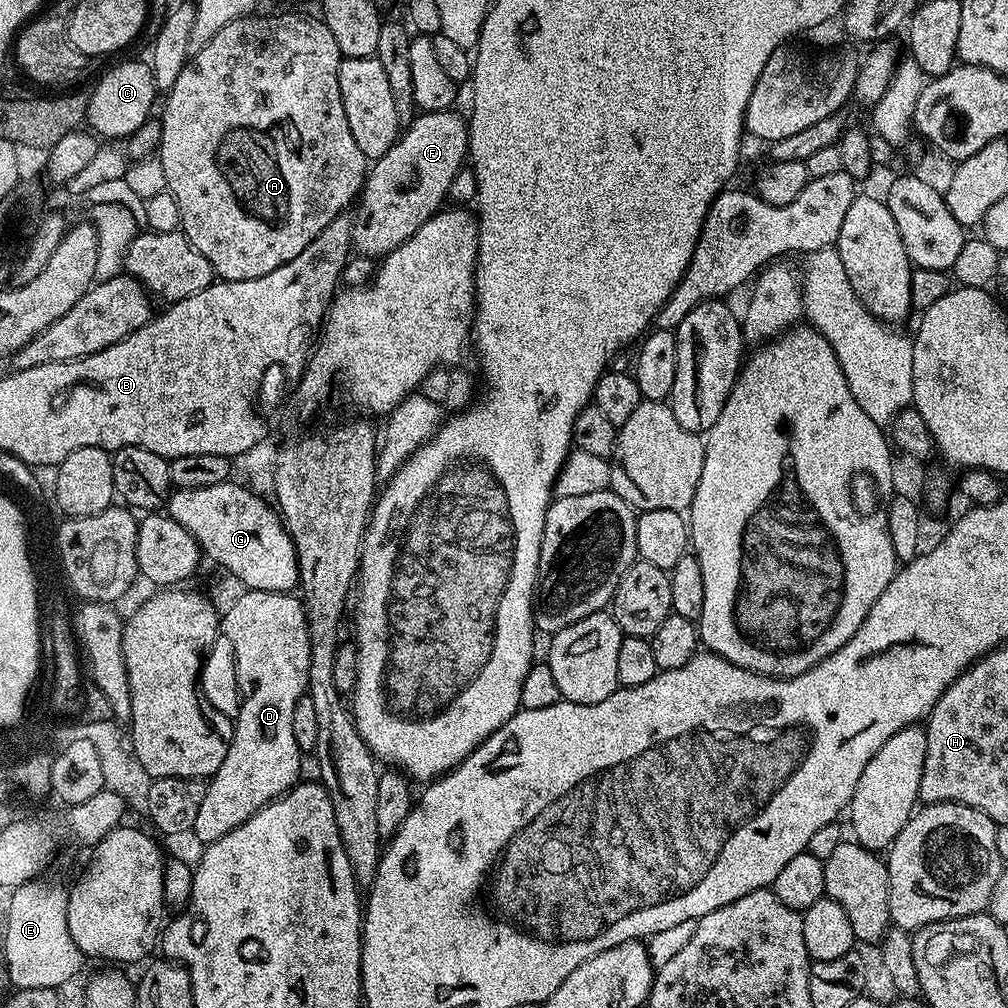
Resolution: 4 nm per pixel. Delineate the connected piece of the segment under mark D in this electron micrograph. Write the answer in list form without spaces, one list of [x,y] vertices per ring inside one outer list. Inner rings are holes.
[[[252,589],[242,592],[242,596],[237,595],[230,609],[223,611],[218,622],[219,633],[229,639],[234,644],[237,684],[241,694],[239,714],[233,721],[232,738],[228,744],[227,754],[222,760],[222,765],[215,774],[207,781],[206,795],[202,798],[202,803],[198,806],[198,815],[194,818],[194,826],[190,829],[191,835],[195,835],[203,845],[209,845],[218,838],[224,837],[230,830],[236,829],[244,821],[248,821],[258,810],[267,806],[271,800],[277,800],[284,793],[296,787],[300,776],[300,759],[302,753],[298,742],[294,742],[294,706],[307,693],[308,675],[310,674],[310,634],[308,633],[308,619],[304,613],[304,601],[299,595],[292,592],[262,592]]]

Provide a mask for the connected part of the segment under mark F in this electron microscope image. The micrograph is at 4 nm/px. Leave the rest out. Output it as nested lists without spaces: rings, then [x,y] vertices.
[[[456,110],[446,112],[420,112],[412,123],[401,131],[400,137],[369,167],[362,193],[358,198],[360,210],[352,223],[352,246],[359,255],[383,258],[402,246],[429,218],[445,207],[452,191],[454,174],[465,167],[468,160],[468,121]]]

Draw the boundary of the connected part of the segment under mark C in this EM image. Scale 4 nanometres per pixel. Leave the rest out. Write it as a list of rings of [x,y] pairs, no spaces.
[[[128,60],[125,64],[116,64],[97,82],[96,89],[91,89],[88,98],[87,127],[105,141],[123,141],[132,136],[134,130],[148,123],[153,115],[152,103],[155,102],[156,95],[158,89],[152,77],[151,63],[144,61],[143,64],[140,60]]]

